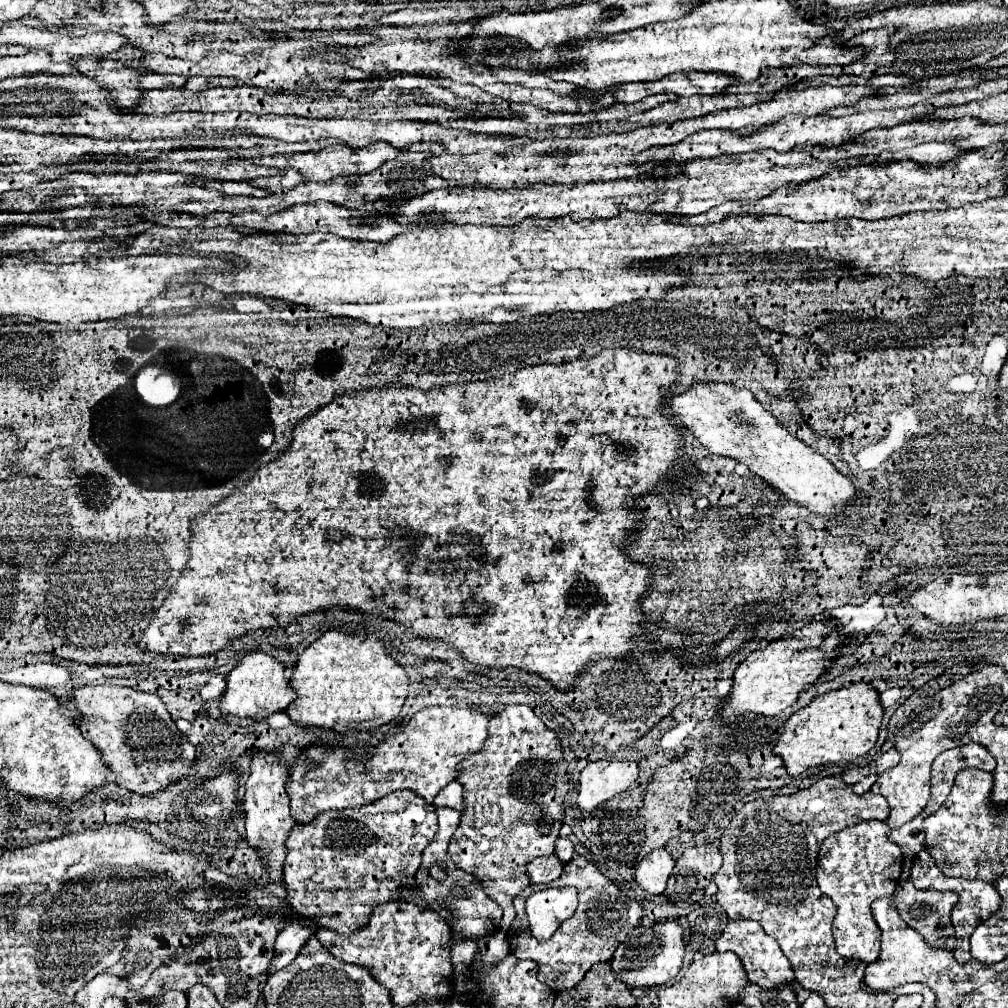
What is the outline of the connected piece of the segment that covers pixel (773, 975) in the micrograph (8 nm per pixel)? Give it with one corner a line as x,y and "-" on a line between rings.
738,919
738,921
728,921
726,929
722,931
722,935
716,939
716,949
720,951
732,951
740,957
740,961
744,963
744,969
748,973
750,983
760,985
762,989
768,991
778,991
784,985
794,985
794,971
790,967
790,961
784,957
784,953
780,951
776,939
772,939
770,935
764,933
762,925
756,921
748,921
748,919

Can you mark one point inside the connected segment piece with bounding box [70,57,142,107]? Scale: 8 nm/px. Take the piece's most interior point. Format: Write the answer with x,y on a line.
121,82

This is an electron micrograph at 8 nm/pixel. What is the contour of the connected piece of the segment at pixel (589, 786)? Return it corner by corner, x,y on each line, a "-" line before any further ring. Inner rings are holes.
594,761
580,775
578,805
582,811
592,811
616,793
626,791
638,779
636,761

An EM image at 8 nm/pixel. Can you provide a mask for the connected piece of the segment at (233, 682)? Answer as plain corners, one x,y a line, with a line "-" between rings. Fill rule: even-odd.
248,653
228,675
228,687
226,693
220,699
220,707
224,715
232,715
232,717
248,717
248,719
266,719
268,715
276,713
276,711
284,711
288,709
288,705
296,699
294,689
290,687
290,681
286,677
286,667
262,653

